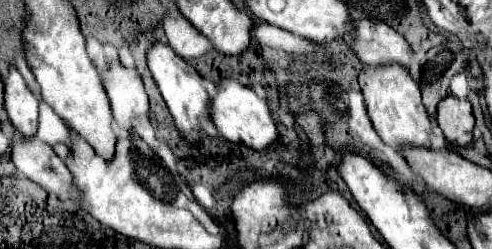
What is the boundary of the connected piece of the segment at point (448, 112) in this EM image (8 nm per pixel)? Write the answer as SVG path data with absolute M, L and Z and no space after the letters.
M447 95L437 107L437 123L445 139L453 145L469 145L473 141L475 117L467 99Z

